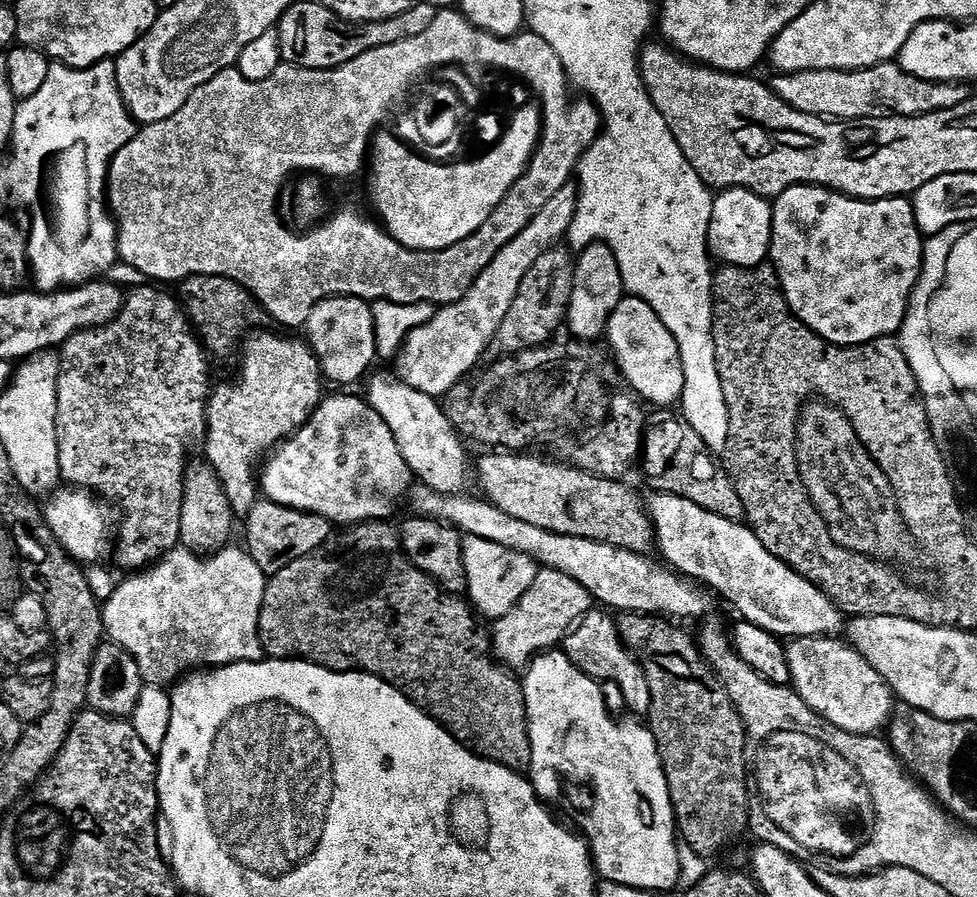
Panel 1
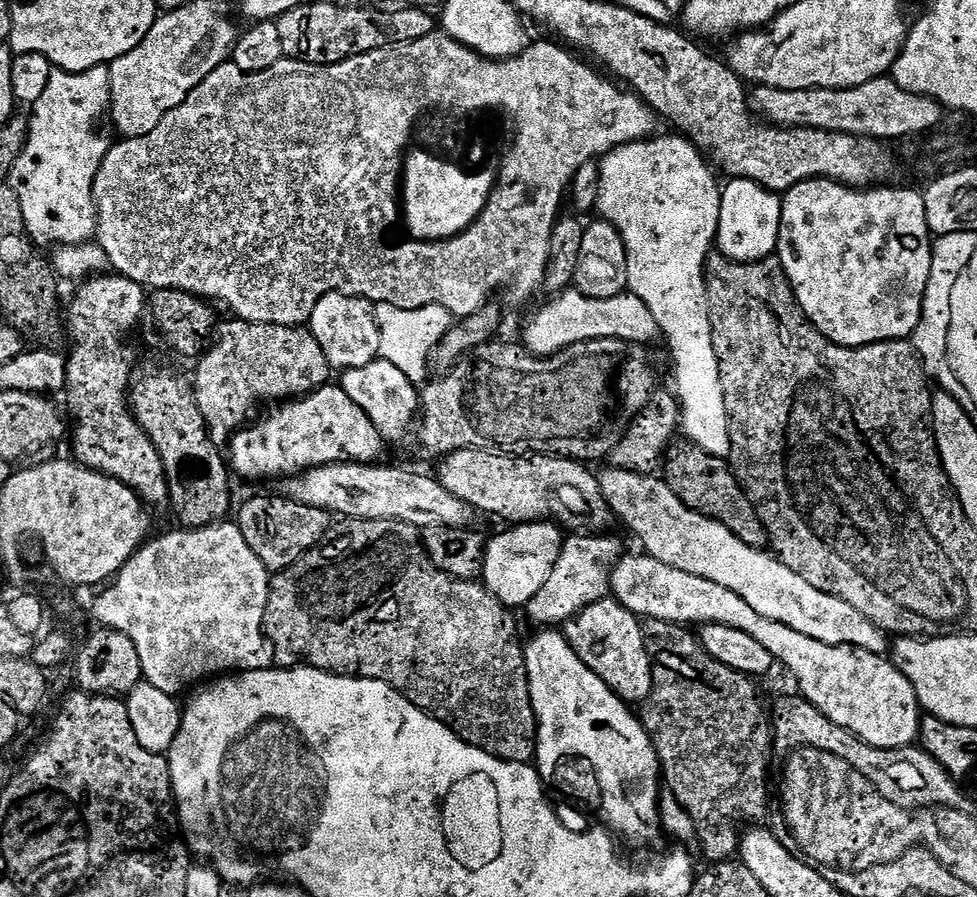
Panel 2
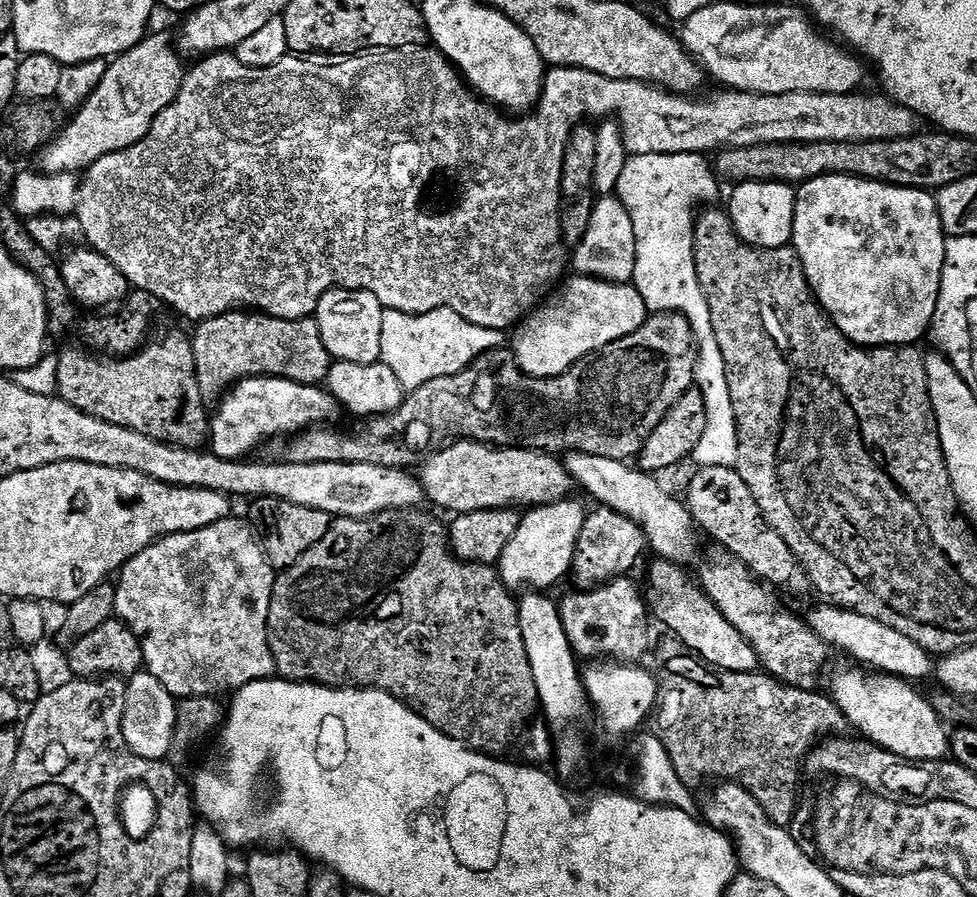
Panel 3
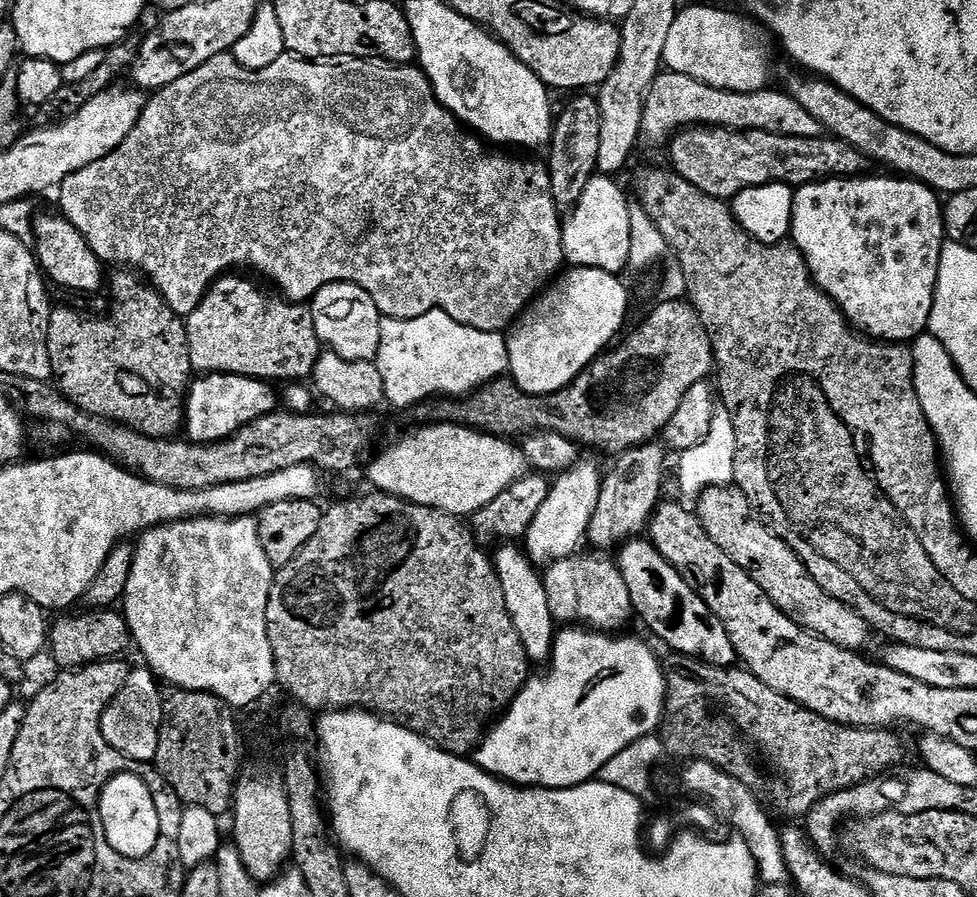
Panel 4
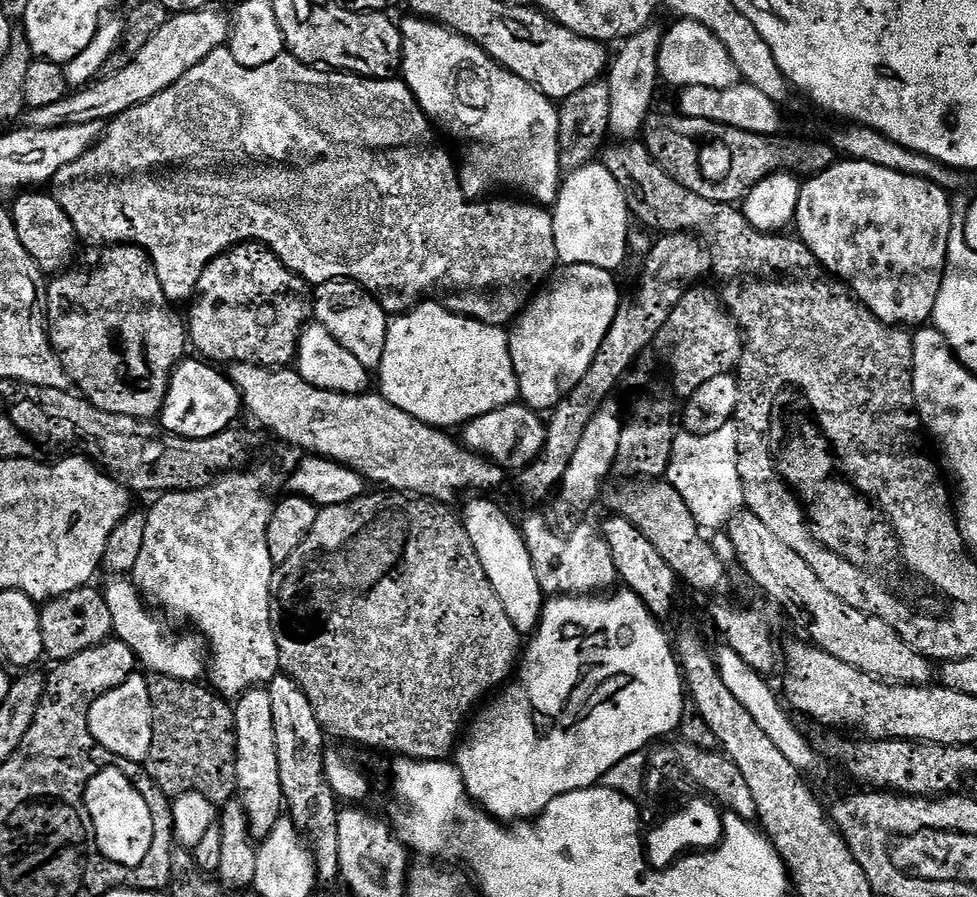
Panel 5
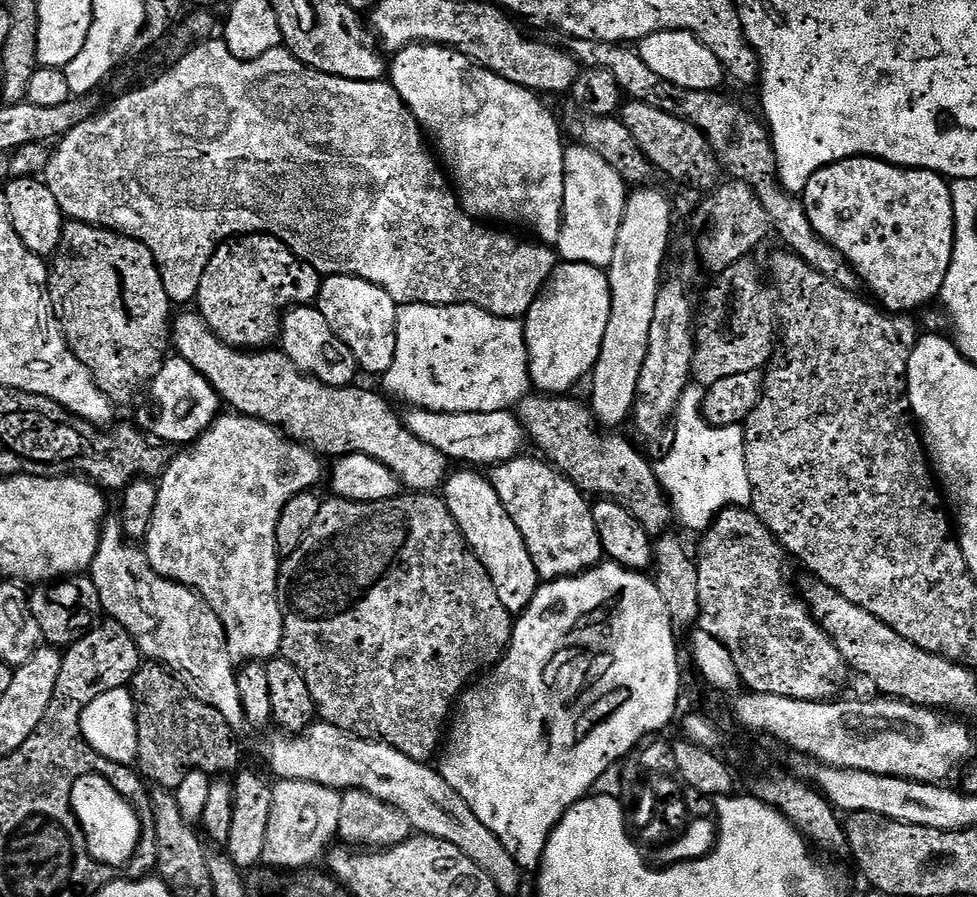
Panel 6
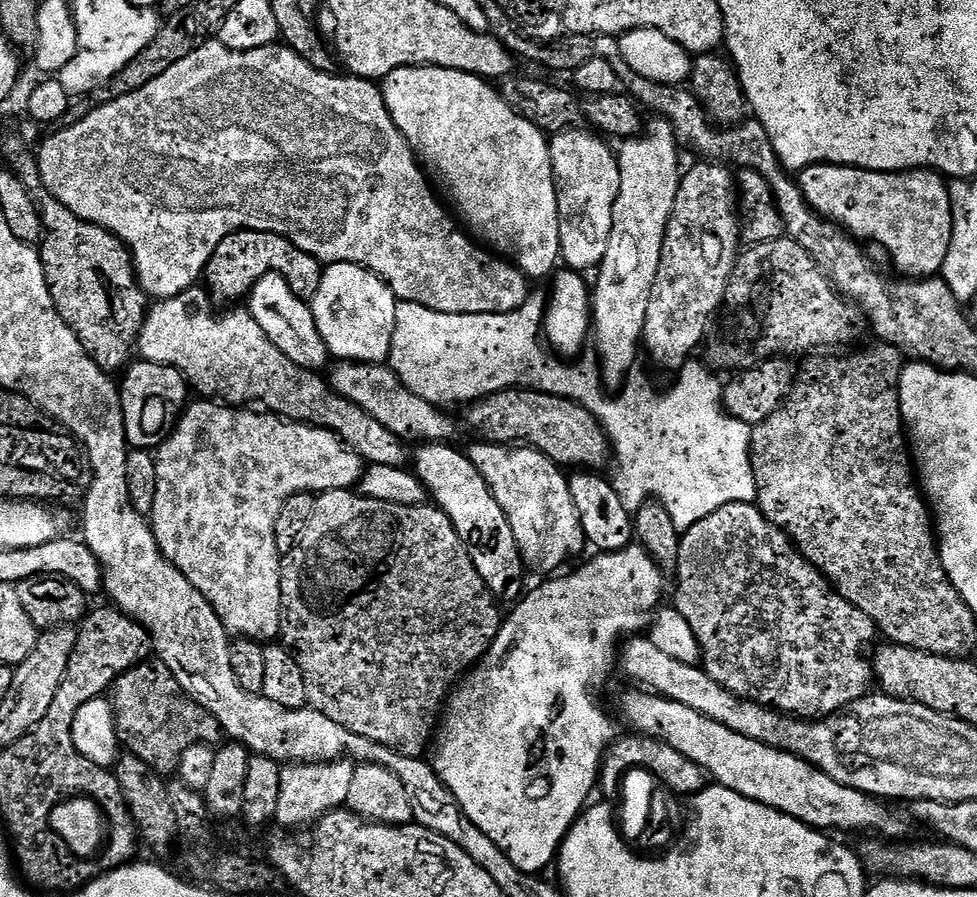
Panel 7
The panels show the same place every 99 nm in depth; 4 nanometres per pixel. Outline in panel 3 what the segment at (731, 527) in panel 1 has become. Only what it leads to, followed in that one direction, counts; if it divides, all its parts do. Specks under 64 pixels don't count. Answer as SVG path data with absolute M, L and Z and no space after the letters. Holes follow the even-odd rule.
M568 452L563 455L564 469L570 474L573 483L580 484L597 505L614 510L630 518L644 532L648 548L656 551L662 560L685 562L696 548L697 529L687 507L680 504L668 492L660 489L655 475L641 471L623 460L601 458L598 455ZM827 602L821 608L813 610L806 616L806 623L813 632L817 632L824 643L833 649L841 648L848 656L853 656L857 665L876 674L899 676L909 682L929 679L933 671L933 657L922 646L910 642L906 634L898 634L898 630L890 630L890 626L882 626L869 616L863 616L847 608L838 608Z

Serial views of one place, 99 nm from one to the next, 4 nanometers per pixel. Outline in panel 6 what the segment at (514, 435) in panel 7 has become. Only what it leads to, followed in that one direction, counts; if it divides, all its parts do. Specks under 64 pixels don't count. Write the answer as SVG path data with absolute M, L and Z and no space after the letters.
M529 394L524 397L523 400L520 401L519 404L516 405L514 411L517 418L520 420L520 424L524 428L524 435L527 437L529 441L532 440L537 444L538 447L541 448L543 459L547 460L549 464L552 465L556 471L560 472L567 478L570 482L574 482L574 486L578 486L580 491L585 494L591 494L596 498L611 498L613 500L617 500L620 505L626 510L630 510L630 514L634 514L635 520L639 524L643 524L644 528L648 532L648 535L655 538L661 534L667 533L669 531L668 523L673 523L674 513L672 510L672 505L670 503L669 497L666 495L663 488L660 487L660 479L656 477L655 467L650 463L648 465L648 460L643 456L642 453L639 452L638 449L635 448L634 445L631 444L630 441L627 440L624 436L616 436L620 434L605 434L603 431L598 430L596 417L592 415L591 407L587 403L584 404L580 400L571 400L573 397L568 394Z

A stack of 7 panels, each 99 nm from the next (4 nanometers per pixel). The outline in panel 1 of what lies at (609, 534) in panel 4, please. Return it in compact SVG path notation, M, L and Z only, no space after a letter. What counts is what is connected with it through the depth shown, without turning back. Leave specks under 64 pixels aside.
M540 568L530 590L518 598L514 610L495 621L490 632L493 653L509 670L527 669L540 653L555 649L574 625L583 620L584 615L593 611L593 608L594 601L586 586L570 578L570 574Z

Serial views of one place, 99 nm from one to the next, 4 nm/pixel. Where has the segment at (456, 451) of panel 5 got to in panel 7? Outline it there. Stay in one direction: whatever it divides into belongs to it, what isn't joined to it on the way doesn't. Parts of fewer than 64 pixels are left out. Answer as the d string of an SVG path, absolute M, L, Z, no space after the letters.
M200 286L188 288L169 300L156 300L144 318L138 341L139 355L155 364L177 368L189 385L200 391L197 393L207 394L229 406L260 405L285 420L327 428L369 465L402 468L409 463L410 452L404 449L407 448L405 441L390 434L382 422L374 422L362 406L332 391L329 381L320 377L323 375L290 362L290 358L266 338L266 330L254 322L251 312L236 306L233 312L216 313L212 307L211 295Z

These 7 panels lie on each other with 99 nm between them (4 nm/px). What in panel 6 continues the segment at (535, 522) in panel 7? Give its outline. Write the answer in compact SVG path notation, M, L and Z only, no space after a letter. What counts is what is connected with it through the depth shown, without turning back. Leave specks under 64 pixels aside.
M521 454L513 460L495 465L491 469L490 479L502 506L506 506L506 514L510 514L514 526L518 526L522 542L526 542L526 550L530 550L530 562L534 562L534 570L544 582L559 580L562 576L576 576L579 572L589 572L605 559L604 547L594 526L589 497L581 492L578 486L574 486L574 482L556 471L547 460L535 460L528 455Z

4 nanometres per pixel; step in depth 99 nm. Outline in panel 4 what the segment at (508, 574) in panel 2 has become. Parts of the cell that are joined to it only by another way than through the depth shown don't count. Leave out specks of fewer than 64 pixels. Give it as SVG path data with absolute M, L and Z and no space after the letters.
M577 462L571 469L555 477L550 494L542 510L538 510L534 526L530 526L526 537L526 555L533 564L547 566L554 560L577 555L579 548L576 547L585 543L590 518L594 518L594 506L598 506L601 479L602 468L584 462Z

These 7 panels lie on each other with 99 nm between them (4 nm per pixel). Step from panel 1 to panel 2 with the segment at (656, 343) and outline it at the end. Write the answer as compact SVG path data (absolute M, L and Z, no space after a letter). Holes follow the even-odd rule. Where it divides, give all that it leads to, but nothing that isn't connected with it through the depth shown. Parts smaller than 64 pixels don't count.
M569 290L559 293L532 321L524 332L523 347L533 356L553 356L566 345L577 344L583 340L614 336L618 340L628 340L631 344L651 345L651 340L658 336L654 314L637 296L625 294L614 298L595 300L582 293ZM564 312L568 315L568 333L564 336Z

